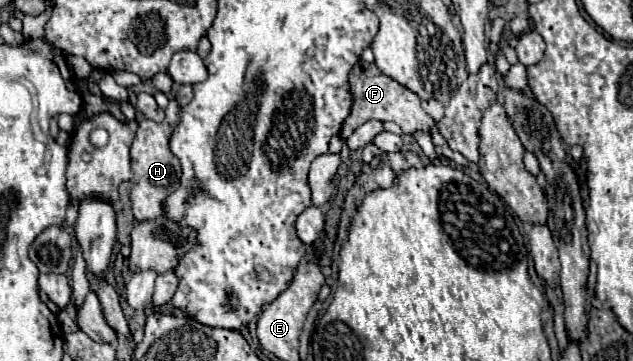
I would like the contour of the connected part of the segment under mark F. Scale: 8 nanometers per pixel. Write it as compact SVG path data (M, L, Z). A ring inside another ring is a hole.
M358 62L354 70L350 72L350 84L352 84L352 94L354 94L354 104L352 112L346 118L340 136L346 140L358 126L362 126L366 120L380 120L380 122L396 122L404 134L414 134L416 130L422 130L424 134L430 134L430 130L436 126L436 122L422 110L420 98L408 90L406 86L400 86L396 80L390 76L382 74L376 64L366 64Z

